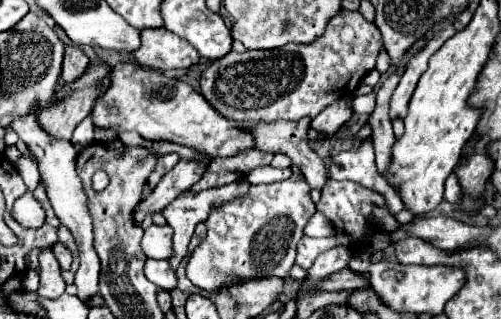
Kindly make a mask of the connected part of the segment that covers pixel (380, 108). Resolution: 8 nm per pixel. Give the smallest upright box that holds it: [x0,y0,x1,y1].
[364,70,402,174]

